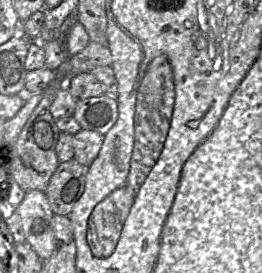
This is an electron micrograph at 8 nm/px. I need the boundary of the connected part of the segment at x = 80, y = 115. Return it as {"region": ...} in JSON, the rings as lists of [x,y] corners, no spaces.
{"region":[[[106,93],[78,100],[73,116],[81,129],[105,135],[117,121],[117,100]]]}

